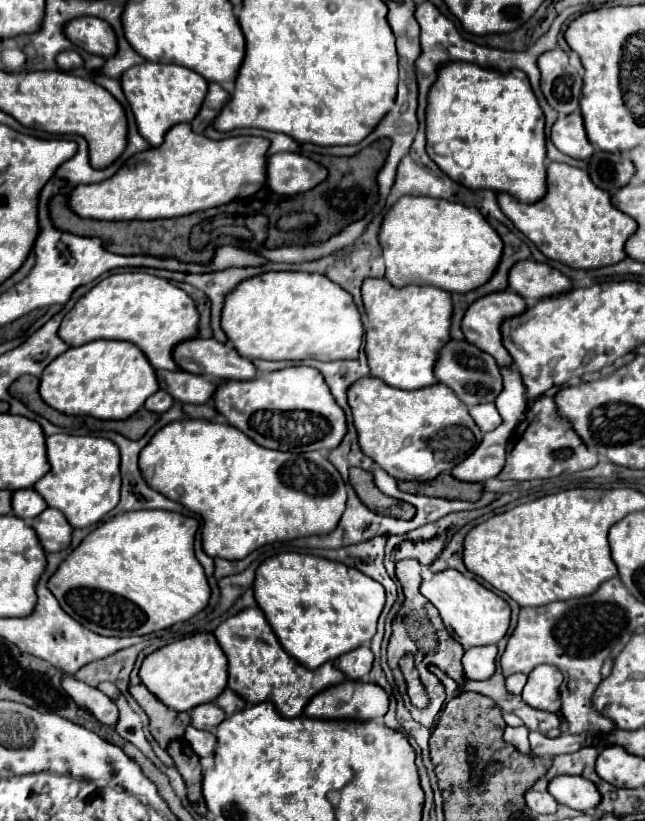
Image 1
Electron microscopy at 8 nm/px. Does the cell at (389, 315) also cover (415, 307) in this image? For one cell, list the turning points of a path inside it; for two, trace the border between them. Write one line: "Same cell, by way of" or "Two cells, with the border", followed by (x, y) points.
Same cell, by way of (401, 310)

